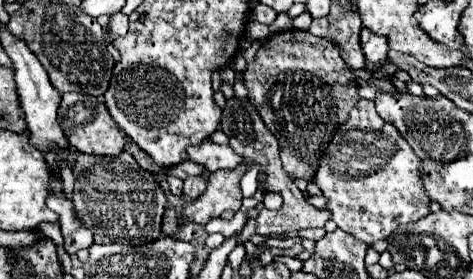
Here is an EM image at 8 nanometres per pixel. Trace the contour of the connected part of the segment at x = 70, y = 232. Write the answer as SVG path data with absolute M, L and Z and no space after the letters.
M49 196L47 206L59 214L59 226L65 238L65 250L67 254L77 254L81 248L89 248L93 244L93 234L75 216L73 204L67 198Z

